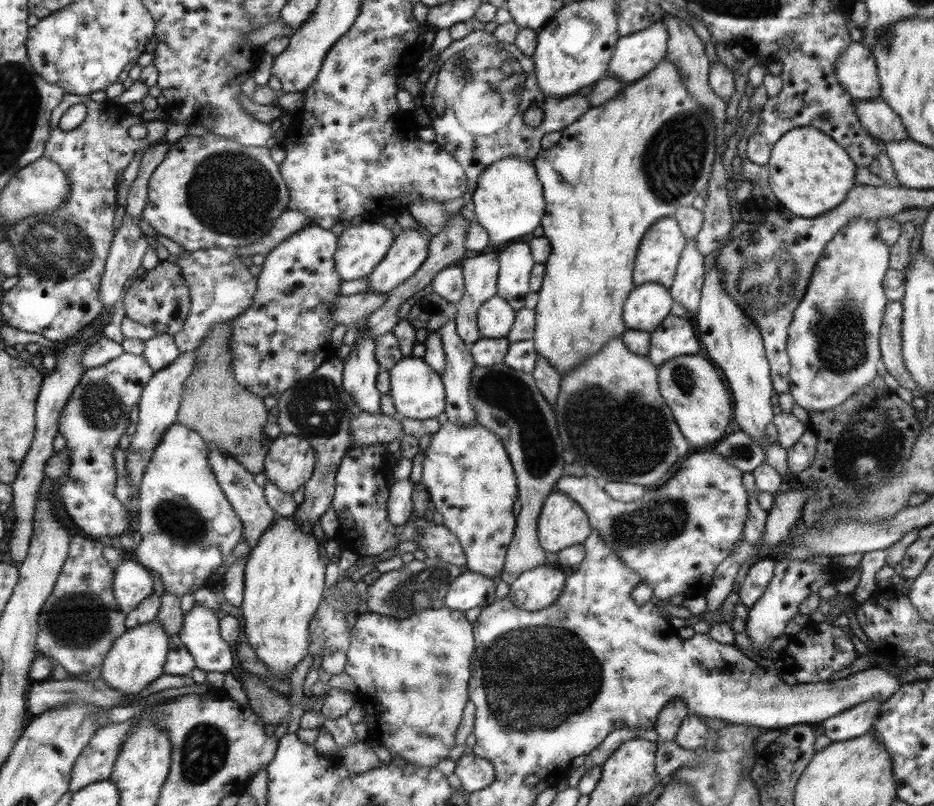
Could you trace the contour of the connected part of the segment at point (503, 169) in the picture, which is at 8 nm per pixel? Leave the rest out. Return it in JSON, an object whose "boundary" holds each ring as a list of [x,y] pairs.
{"boundary":[[[509,156],[490,165],[479,176],[471,207],[475,212],[474,219],[488,232],[492,246],[502,246],[518,240],[520,236],[533,234],[546,214],[544,188],[533,161]]]}

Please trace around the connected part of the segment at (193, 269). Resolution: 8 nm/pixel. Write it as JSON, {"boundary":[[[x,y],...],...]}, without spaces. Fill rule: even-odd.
{"boundary":[[[204,249],[194,252],[183,251],[172,261],[181,268],[182,276],[189,286],[191,309],[184,326],[175,334],[176,346],[182,352],[192,352],[207,338],[213,324],[232,321],[243,314],[255,302],[256,278],[246,268],[246,262],[233,249]]]}

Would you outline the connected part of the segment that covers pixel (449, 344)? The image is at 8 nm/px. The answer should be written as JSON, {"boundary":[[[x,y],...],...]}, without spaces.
{"boundary":[[[451,318],[442,328],[438,330],[443,342],[443,349],[446,355],[446,368],[443,374],[443,384],[447,389],[447,408],[445,419],[462,425],[462,427],[472,427],[476,425],[476,411],[471,403],[471,382],[473,378],[473,369],[476,367],[475,359],[472,356],[471,349],[464,344],[462,337],[458,333],[456,323]]]}

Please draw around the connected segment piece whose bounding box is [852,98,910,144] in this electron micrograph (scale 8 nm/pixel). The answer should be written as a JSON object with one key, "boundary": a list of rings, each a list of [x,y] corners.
{"boundary":[[[880,98],[852,99],[852,106],[855,108],[855,115],[859,117],[860,124],[879,142],[885,144],[910,139],[902,124],[903,120],[900,120],[893,108]]]}

